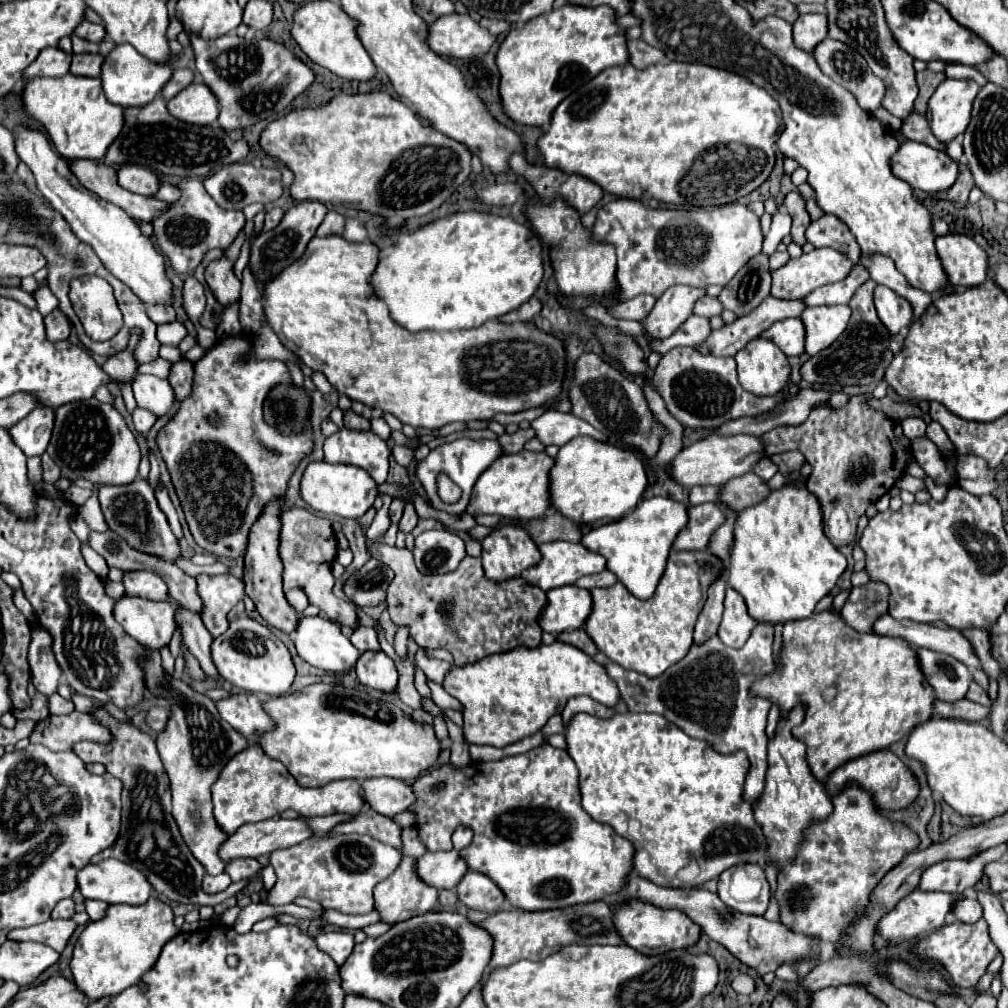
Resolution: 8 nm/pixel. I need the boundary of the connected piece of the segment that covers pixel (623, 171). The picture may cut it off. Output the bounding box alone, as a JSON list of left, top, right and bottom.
[537,61,781,207]

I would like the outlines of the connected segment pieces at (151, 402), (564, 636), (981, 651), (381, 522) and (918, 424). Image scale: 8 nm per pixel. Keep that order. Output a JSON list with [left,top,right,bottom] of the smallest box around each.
[[133,375,175,417],[557,629,597,657],[963,629,999,677],[367,494,392,539],[901,417,925,439]]

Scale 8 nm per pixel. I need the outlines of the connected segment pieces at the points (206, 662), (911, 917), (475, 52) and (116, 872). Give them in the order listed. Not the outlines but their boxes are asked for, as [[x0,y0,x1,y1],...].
[[175,609,221,681],[879,889,963,945],[429,15,497,59],[77,859,155,905]]

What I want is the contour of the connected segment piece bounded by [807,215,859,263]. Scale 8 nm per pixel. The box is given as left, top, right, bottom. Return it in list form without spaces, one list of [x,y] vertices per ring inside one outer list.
[[[823,215],[813,221],[807,229],[807,241],[815,247],[831,247],[843,255],[849,255],[853,263],[859,261],[859,251],[853,235],[849,235],[849,227],[841,223],[835,215]]]

